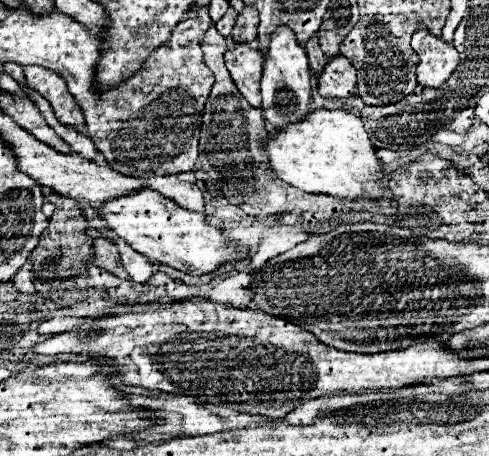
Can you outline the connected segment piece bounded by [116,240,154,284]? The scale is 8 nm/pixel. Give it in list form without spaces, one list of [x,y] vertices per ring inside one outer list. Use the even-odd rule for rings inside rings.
[[[116,240],[116,246],[120,250],[120,258],[122,258],[122,264],[126,268],[126,272],[130,274],[130,278],[134,282],[148,282],[154,274],[154,268],[152,268],[152,262],[142,256],[140,252],[136,252],[132,246],[128,246],[124,240]]]

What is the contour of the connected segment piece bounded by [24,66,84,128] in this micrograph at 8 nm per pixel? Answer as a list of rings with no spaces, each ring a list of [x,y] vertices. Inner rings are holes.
[[[38,66],[24,68],[24,74],[26,74],[28,88],[36,90],[50,102],[60,124],[74,126],[74,128],[80,128],[84,124],[82,110],[78,108],[74,96],[70,96],[62,76],[58,76],[56,72],[50,72],[46,68],[38,68]]]

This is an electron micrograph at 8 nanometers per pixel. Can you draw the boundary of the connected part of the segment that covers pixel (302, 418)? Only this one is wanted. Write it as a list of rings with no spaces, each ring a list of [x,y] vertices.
[[[318,398],[318,400],[310,400],[310,402],[300,404],[300,406],[294,408],[290,414],[284,416],[284,422],[288,422],[288,424],[312,424],[312,422],[318,418],[322,400],[324,400],[324,398]]]

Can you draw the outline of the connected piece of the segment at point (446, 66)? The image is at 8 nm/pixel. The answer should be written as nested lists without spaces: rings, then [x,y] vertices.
[[[418,30],[412,36],[412,50],[420,58],[416,72],[418,82],[424,88],[440,88],[460,64],[456,48],[436,36],[430,36],[426,30]]]

